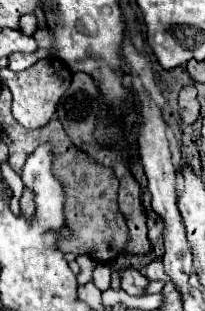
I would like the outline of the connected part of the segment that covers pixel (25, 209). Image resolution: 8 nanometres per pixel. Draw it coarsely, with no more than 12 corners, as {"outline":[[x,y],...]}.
{"outline":[[32,191],[20,197],[20,209],[26,219],[34,219],[36,203]]}

